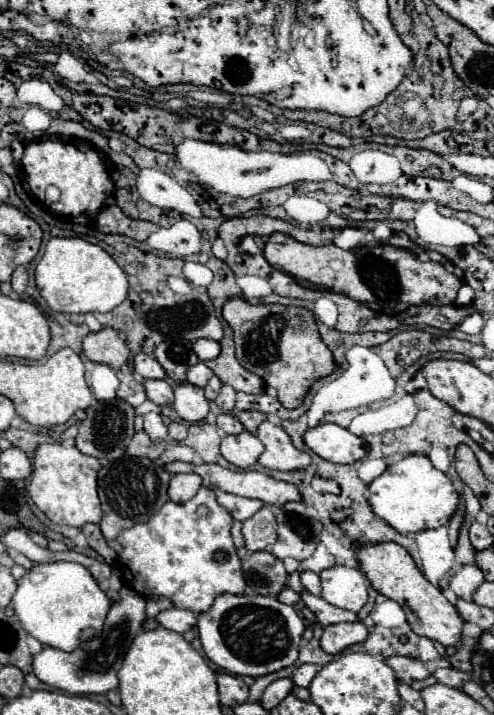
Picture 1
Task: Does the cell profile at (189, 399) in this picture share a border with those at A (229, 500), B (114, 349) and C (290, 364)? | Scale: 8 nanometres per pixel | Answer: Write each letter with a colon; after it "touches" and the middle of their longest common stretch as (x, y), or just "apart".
A: apart
B: apart
C: apart

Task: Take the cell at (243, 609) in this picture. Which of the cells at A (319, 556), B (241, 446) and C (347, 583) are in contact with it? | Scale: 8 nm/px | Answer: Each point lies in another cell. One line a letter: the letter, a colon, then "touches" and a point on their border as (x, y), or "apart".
A: apart
B: apart
C: apart

